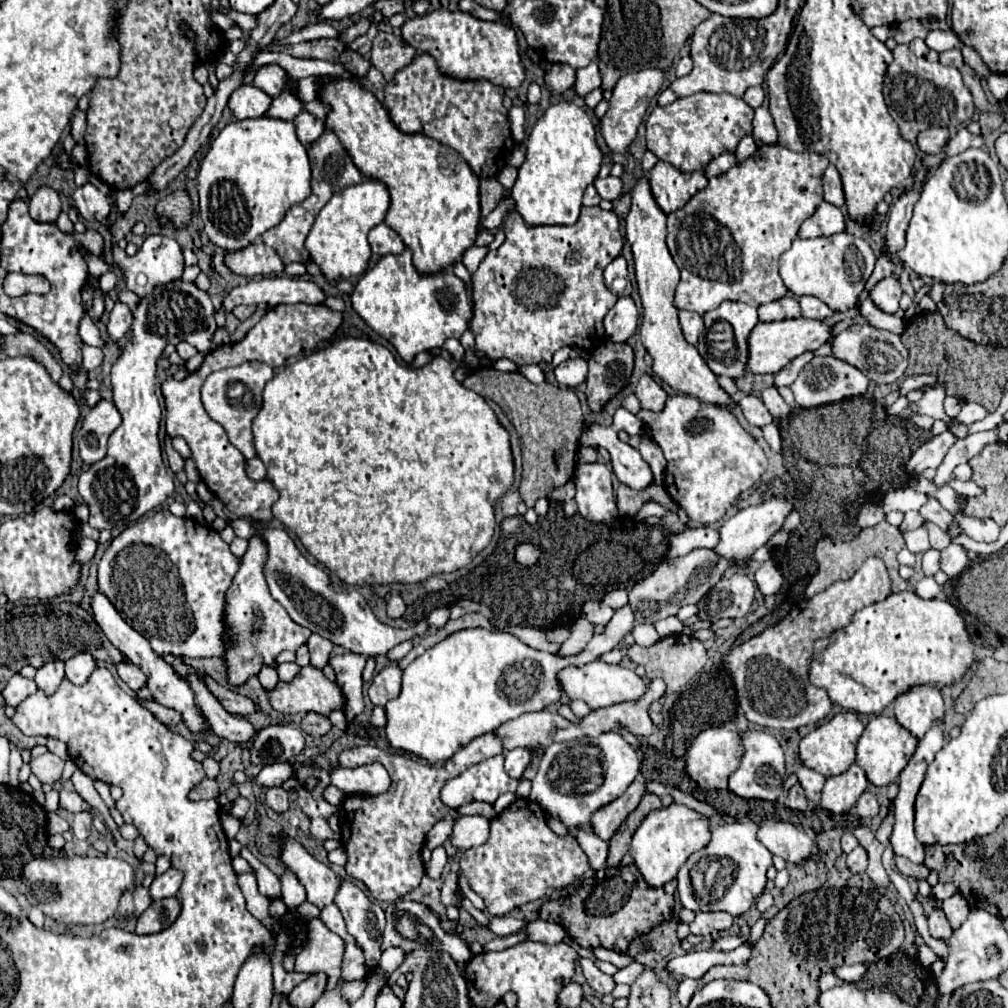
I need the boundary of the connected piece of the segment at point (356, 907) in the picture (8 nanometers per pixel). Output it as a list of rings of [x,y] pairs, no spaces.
[[[342,881],[334,903],[338,905],[338,909],[344,915],[348,933],[356,939],[358,947],[362,949],[366,965],[376,967],[382,957],[380,937],[386,925],[382,907],[370,901],[360,887],[348,881]]]

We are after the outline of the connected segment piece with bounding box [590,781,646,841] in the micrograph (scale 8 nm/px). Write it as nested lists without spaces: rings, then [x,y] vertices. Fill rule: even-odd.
[[[634,781],[626,793],[622,797],[618,797],[616,801],[604,805],[602,809],[598,809],[592,815],[590,827],[592,831],[602,839],[602,841],[610,841],[610,837],[616,833],[616,829],[620,827],[620,823],[636,809],[636,805],[640,803],[642,795],[646,793],[646,785],[640,781]]]

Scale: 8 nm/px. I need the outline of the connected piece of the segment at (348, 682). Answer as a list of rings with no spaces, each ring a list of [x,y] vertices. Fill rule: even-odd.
[[[342,653],[342,655],[334,655],[330,659],[330,665],[336,671],[336,683],[340,685],[340,689],[346,695],[344,713],[346,713],[346,719],[352,729],[352,719],[364,709],[362,671],[366,665],[366,657],[358,655],[358,653]]]

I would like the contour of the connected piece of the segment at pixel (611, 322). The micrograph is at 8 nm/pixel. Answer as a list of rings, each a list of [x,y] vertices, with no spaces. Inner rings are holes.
[[[618,297],[616,305],[604,317],[604,329],[614,343],[626,341],[638,327],[638,309],[632,297]]]

